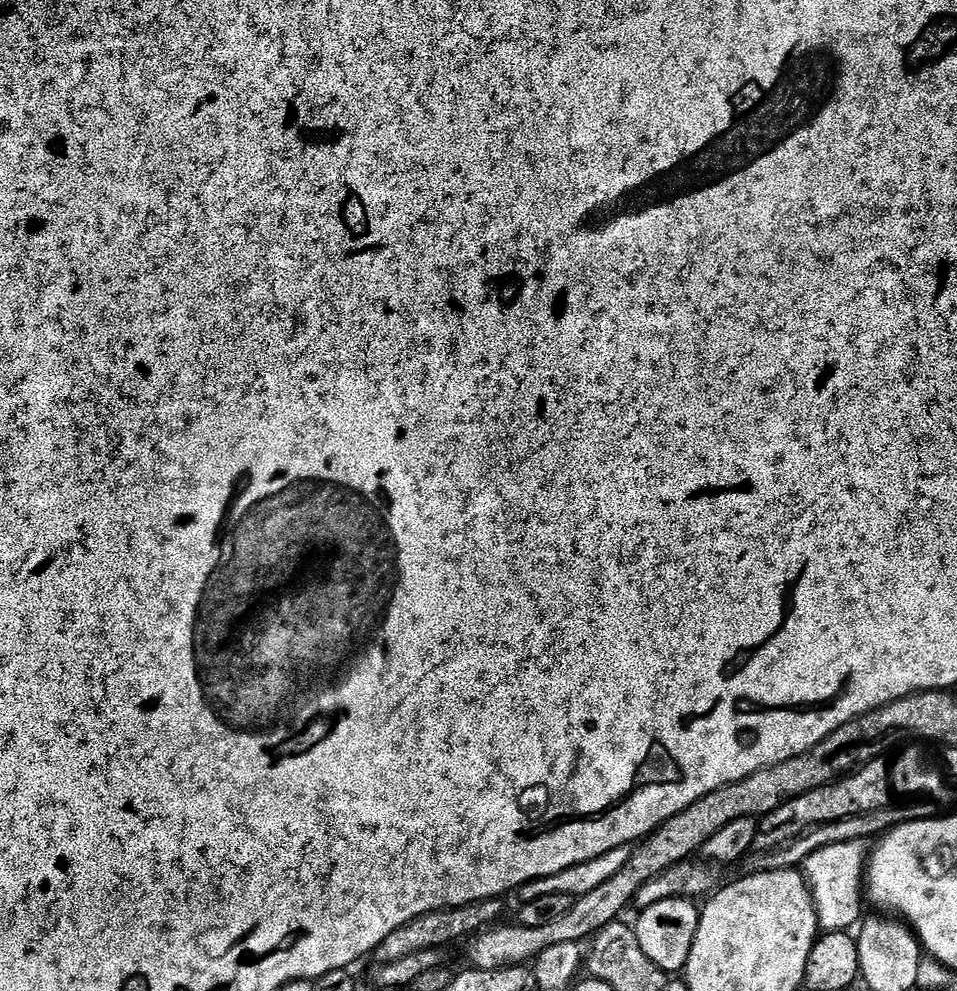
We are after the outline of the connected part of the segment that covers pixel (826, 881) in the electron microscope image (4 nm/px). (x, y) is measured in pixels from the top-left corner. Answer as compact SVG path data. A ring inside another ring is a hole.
M855 840L854 842L838 842L834 846L826 846L822 850L814 850L814 854L810 854L806 859L804 859L802 865L802 875L808 882L808 889L812 892L812 901L816 907L816 919L818 921L819 927L823 929L824 932L848 932L849 930L855 929L857 927L858 921L861 919L860 916L860 896L862 900L862 889L866 884L866 865L870 855L870 848L865 841Z

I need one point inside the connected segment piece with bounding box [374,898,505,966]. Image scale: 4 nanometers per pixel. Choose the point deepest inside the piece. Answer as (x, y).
(431, 930)

